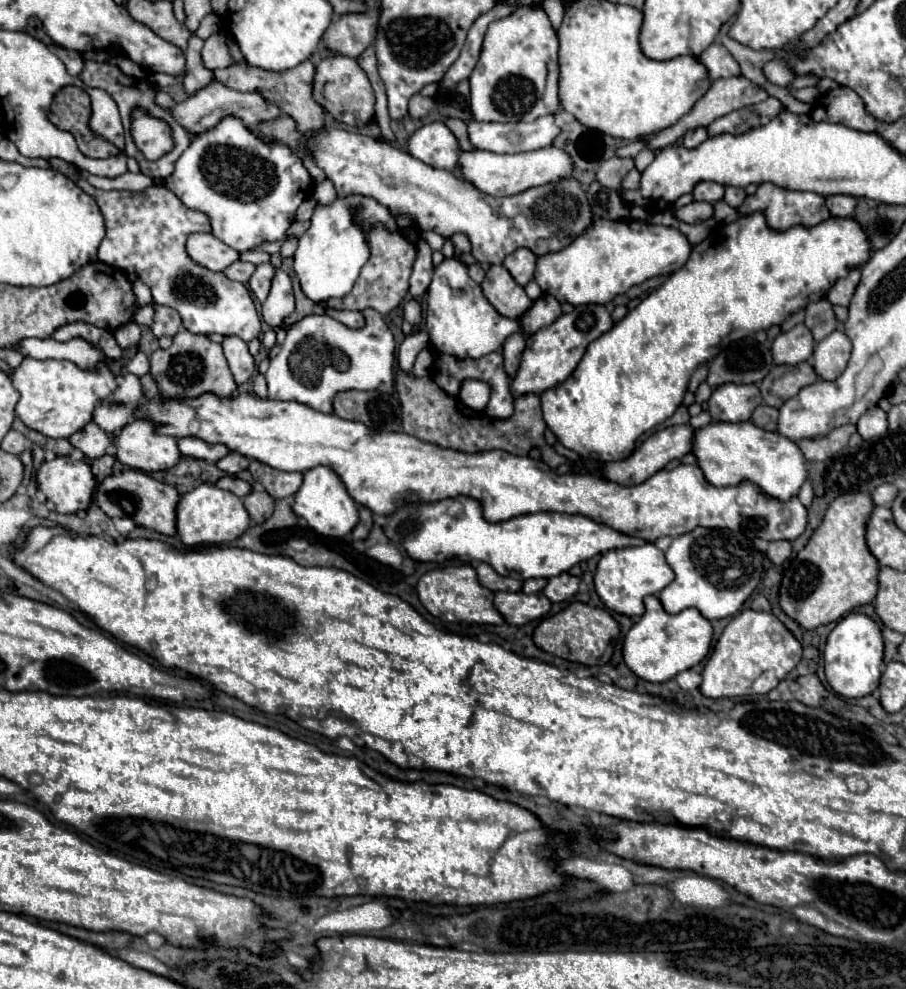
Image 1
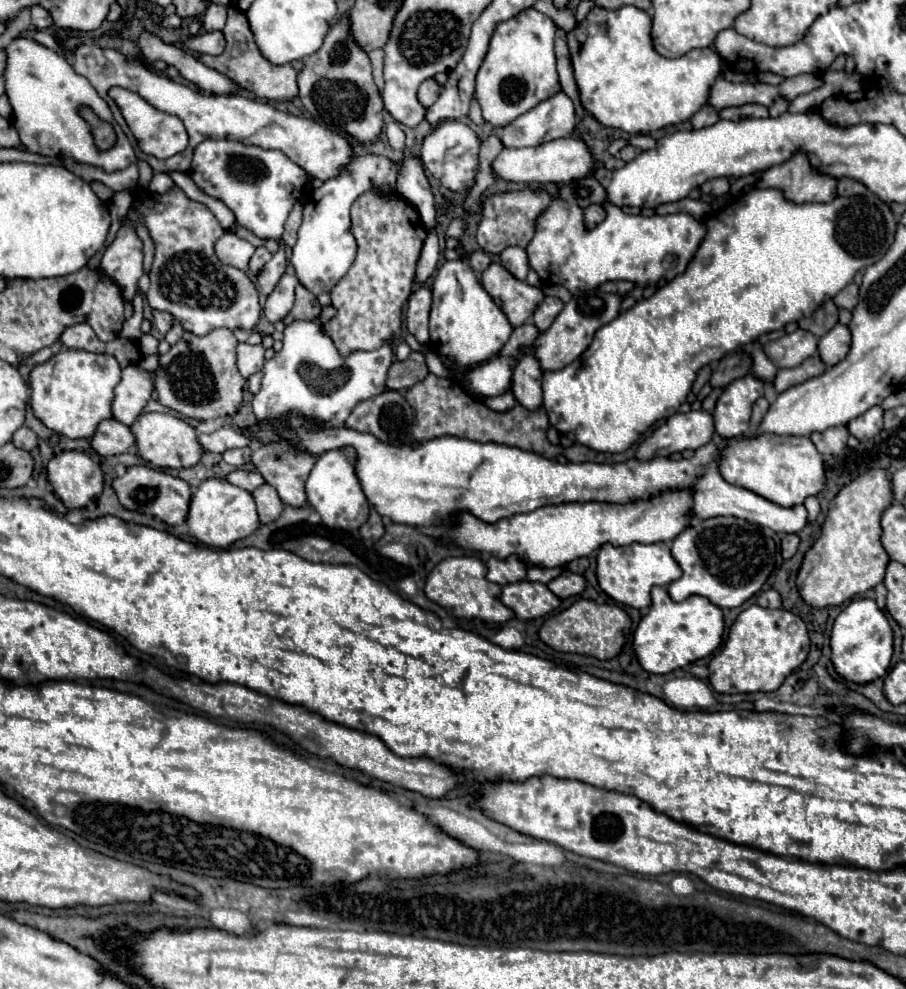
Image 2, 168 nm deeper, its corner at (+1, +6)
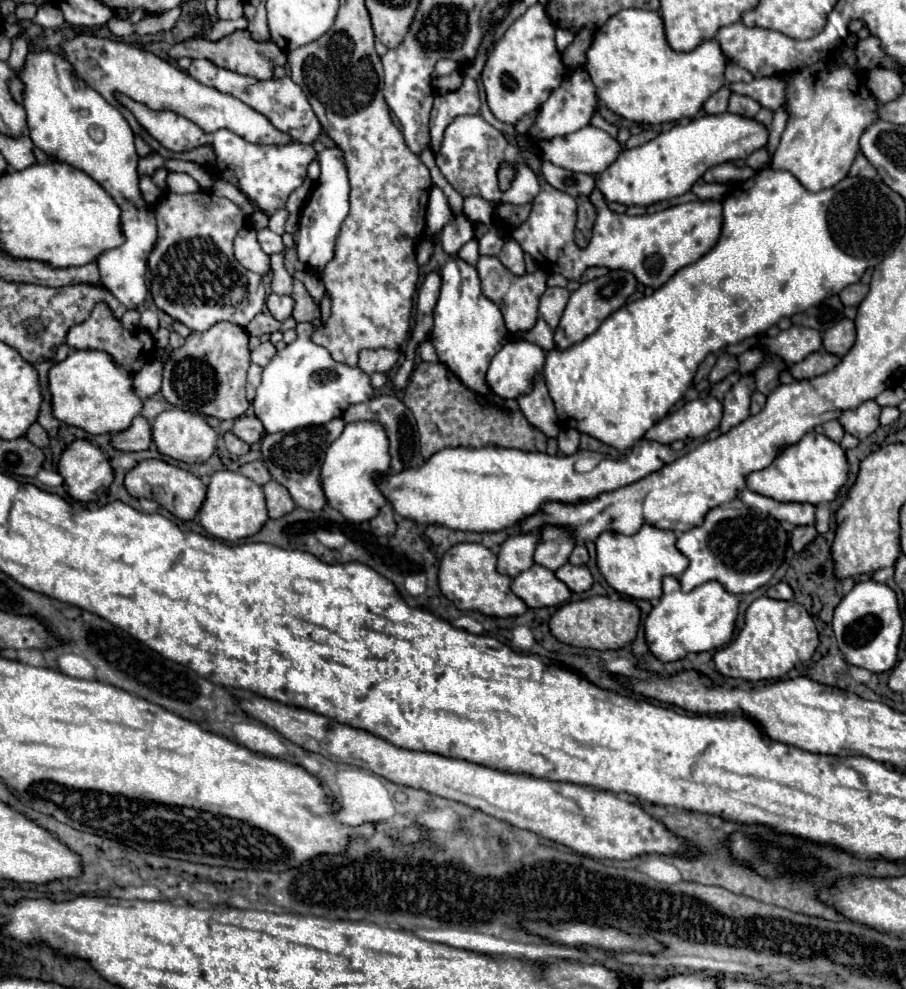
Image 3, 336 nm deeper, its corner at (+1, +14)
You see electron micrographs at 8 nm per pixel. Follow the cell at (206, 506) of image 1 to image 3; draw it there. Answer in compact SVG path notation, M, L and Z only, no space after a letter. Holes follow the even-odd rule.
M230 470L216 472L212 474L212 480L208 484L208 496L202 504L198 520L212 536L226 542L236 542L254 536L268 520L264 492L258 484L254 484L240 472L230 472Z

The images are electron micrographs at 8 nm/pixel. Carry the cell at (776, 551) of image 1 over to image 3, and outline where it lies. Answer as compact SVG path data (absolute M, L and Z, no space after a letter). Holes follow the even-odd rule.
M798 526L798 528L794 528L792 538L790 538L792 548L794 548L796 552L800 552L804 546L808 546L810 542L814 542L816 536L818 536L818 532L816 532L814 526Z

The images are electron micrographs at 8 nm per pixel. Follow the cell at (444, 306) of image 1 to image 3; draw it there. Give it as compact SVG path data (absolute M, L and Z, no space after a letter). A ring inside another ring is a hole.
M452 258L450 262L446 262L440 274L442 288L434 310L434 328L430 342L434 344L444 366L448 366L470 390L484 394L488 392L486 370L490 366L490 360L510 340L502 312L492 300L482 294L480 278L474 266L466 264L460 258Z

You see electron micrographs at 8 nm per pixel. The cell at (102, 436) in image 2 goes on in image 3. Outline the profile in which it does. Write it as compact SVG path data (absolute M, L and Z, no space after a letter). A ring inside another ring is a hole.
M136 416L132 426L124 432L112 434L112 446L124 452L140 452L152 446L152 426L146 418Z

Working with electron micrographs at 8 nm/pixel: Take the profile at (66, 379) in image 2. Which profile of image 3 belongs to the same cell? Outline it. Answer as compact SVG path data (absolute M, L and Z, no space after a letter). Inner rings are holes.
M70 350L68 358L50 370L50 392L54 416L88 434L122 432L142 412L142 400L134 392L132 374L98 350Z

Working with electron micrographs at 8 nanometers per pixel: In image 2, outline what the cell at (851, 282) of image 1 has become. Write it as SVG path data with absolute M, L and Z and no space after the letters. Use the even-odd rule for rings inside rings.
M852 282L848 284L846 288L842 288L832 300L838 308L846 308L846 310L852 310L856 306L856 298L858 298L858 286Z

